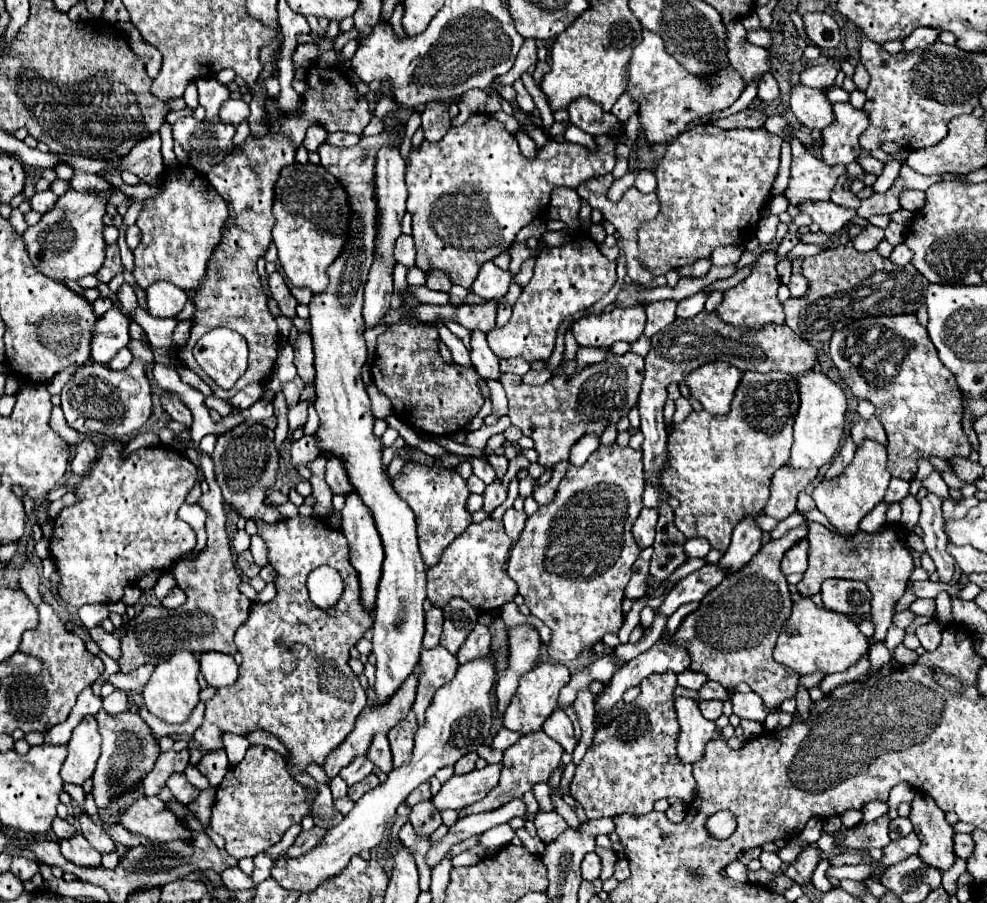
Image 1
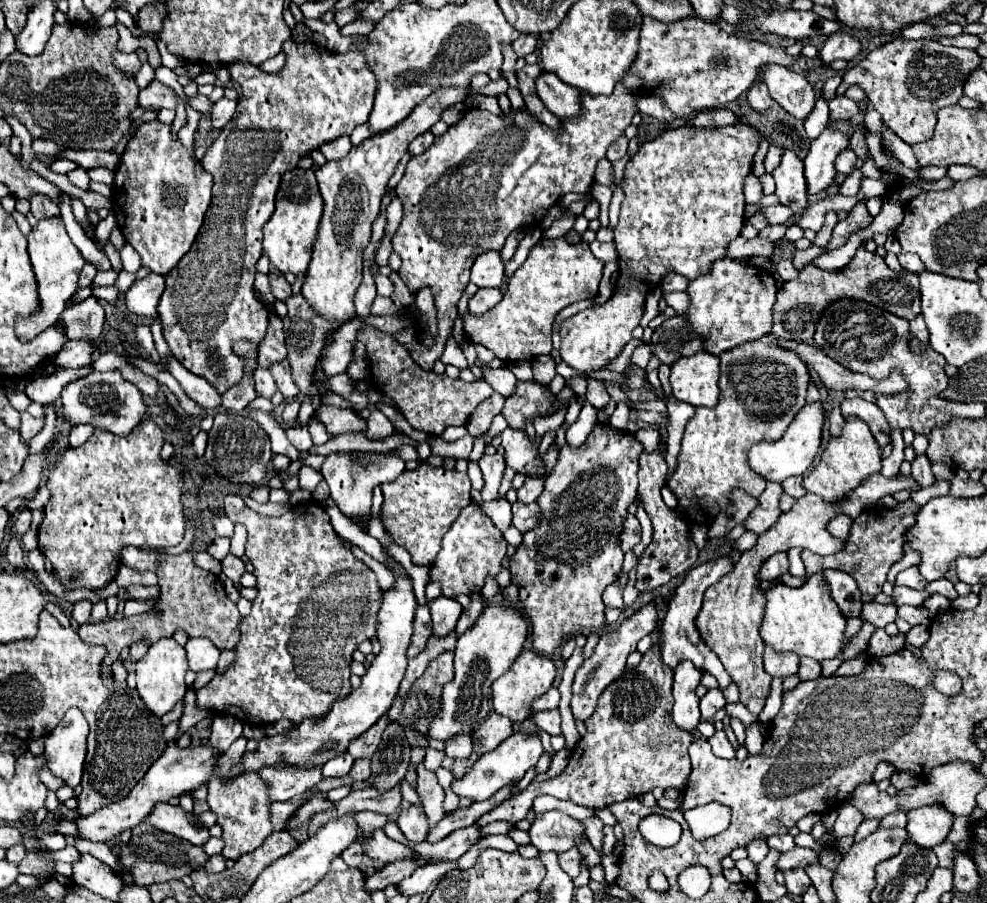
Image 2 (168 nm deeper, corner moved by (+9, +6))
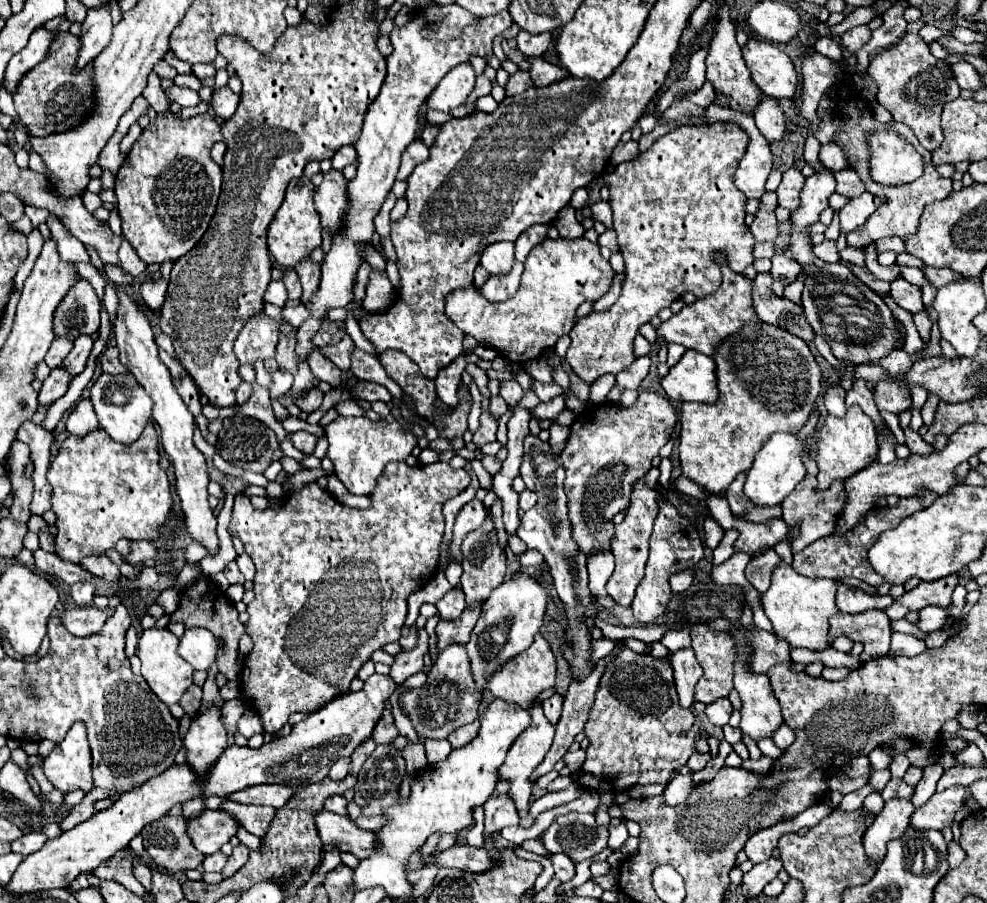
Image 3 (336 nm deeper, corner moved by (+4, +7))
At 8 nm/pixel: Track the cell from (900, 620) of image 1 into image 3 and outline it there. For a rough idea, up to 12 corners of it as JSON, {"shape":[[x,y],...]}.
{"shape":[[885,610],[831,618],[831,638],[861,642],[861,662],[887,656],[891,620]]}

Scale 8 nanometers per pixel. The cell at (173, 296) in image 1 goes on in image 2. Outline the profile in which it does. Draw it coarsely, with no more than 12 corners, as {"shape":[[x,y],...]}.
{"shape":[[150,273],[126,291],[126,307],[156,319],[164,277]]}

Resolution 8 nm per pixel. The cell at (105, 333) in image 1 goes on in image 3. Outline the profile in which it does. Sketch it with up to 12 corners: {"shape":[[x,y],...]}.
{"shape":[[63,364],[51,370],[39,390],[41,406],[67,392],[73,374]]}

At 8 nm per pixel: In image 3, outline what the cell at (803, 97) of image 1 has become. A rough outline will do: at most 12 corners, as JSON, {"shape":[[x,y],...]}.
{"shape":[[767,40],[743,48],[753,82],[773,98],[797,98],[791,58]]}

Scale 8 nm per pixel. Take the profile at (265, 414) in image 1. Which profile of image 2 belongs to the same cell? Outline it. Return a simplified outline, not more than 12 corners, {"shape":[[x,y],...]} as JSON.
{"shape":[[264,367],[254,371],[256,389],[262,397],[276,391],[270,371]]}

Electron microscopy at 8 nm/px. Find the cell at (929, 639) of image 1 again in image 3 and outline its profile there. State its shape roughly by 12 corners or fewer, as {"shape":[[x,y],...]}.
{"shape":[[893,636],[889,656],[925,652],[925,642],[913,636]]}

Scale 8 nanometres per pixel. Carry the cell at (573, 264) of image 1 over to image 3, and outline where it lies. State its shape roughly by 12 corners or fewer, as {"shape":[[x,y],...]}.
{"shape":[[545,238],[517,294],[447,296],[479,344],[527,364],[613,280],[599,246]]}

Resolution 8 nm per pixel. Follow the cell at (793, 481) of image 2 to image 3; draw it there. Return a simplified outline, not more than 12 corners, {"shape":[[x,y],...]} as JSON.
{"shape":[[815,458],[807,476],[781,502],[783,520],[801,524],[791,542],[799,554],[807,544],[835,532],[843,508],[843,482],[815,488]]}

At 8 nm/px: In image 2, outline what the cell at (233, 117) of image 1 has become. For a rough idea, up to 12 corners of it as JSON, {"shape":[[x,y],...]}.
{"shape":[[204,95],[188,99],[194,111],[210,113],[210,99]]}

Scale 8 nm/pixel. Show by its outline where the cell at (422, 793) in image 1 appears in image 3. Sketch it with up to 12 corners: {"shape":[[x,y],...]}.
{"shape":[[341,794],[329,796],[329,812],[347,814],[347,800]]}

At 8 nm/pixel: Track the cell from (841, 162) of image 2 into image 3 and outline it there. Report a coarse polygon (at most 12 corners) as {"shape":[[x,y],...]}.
{"shape":[[837,144],[821,146],[821,162],[831,170],[849,166],[847,154]]}

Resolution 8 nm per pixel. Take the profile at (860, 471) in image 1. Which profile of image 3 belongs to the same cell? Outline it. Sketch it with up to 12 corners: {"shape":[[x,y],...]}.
{"shape":[[851,406],[819,434],[819,484],[827,490],[877,458],[873,420]]}

